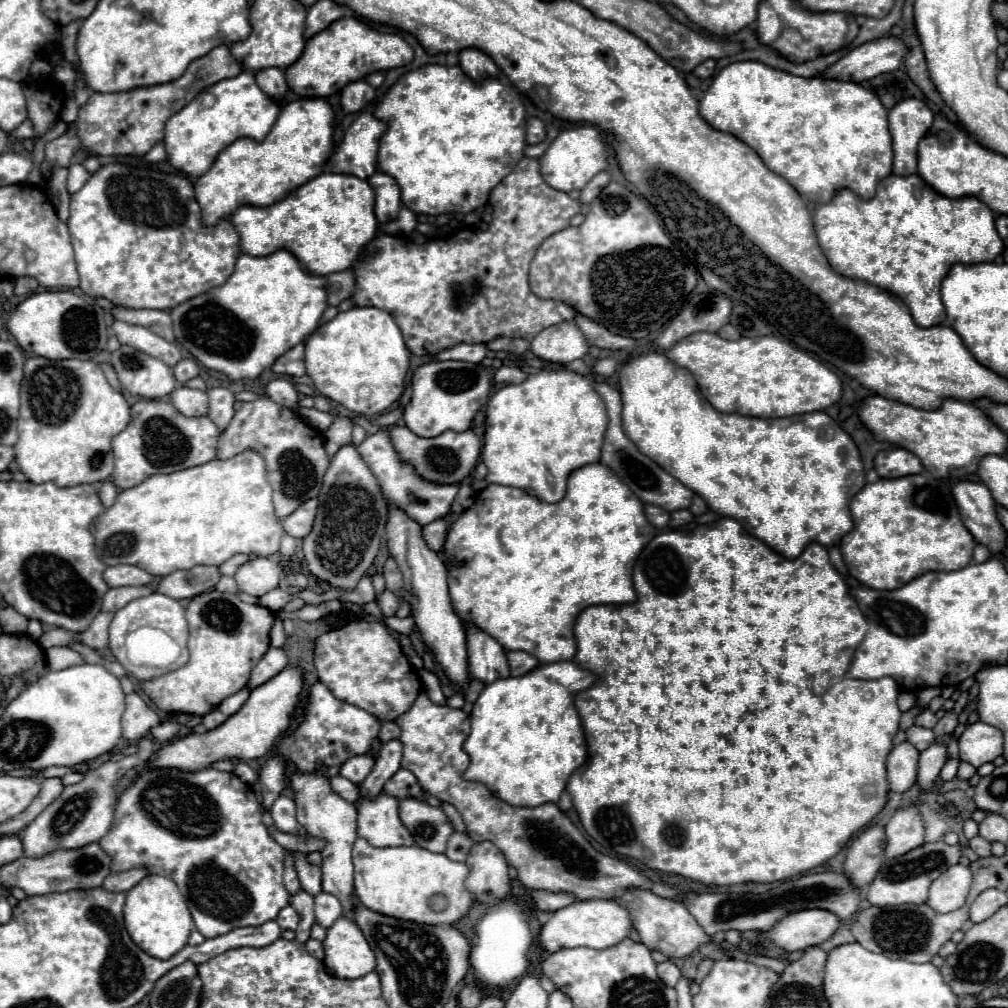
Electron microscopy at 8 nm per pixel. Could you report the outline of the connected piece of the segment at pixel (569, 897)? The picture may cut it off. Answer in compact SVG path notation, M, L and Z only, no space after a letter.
M534 890L532 900L538 910L542 912L554 912L564 906L570 906L576 902L576 896L570 892L548 892L548 890Z

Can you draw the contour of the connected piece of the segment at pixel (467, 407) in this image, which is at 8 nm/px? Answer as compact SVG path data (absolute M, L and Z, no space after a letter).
M432 360L414 370L412 376L412 398L404 408L406 426L424 438L438 436L446 430L464 432L470 430L474 414L488 402L492 388L490 370L482 364L454 362L454 360Z

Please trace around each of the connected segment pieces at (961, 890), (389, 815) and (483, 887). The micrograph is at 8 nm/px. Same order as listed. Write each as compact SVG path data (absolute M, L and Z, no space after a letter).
M962 864L950 866L942 876L938 876L932 882L926 904L938 914L958 910L966 902L970 884L972 884L970 868Z
M380 792L376 800L358 802L358 836L372 846L414 846L414 838L398 818L398 800Z
M478 842L472 846L466 866L470 874L466 888L478 902L498 902L510 892L510 876L504 854L490 842Z

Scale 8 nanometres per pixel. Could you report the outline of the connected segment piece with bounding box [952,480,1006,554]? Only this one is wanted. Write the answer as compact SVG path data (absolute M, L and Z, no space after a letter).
M960 480L952 486L952 496L964 526L972 532L976 542L986 544L992 554L1002 554L1002 536L1006 536L1006 530L996 518L996 502L990 490L982 482Z

